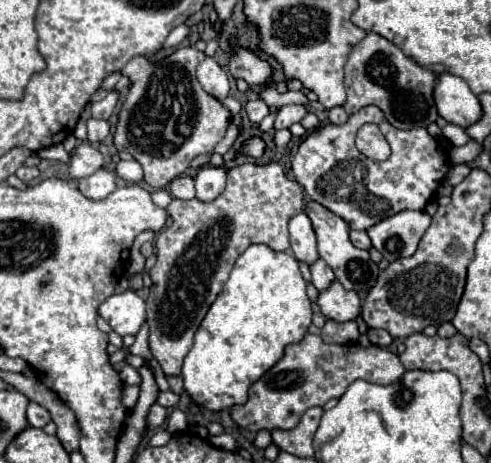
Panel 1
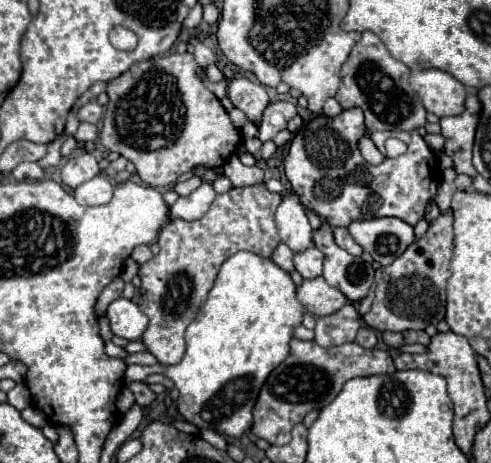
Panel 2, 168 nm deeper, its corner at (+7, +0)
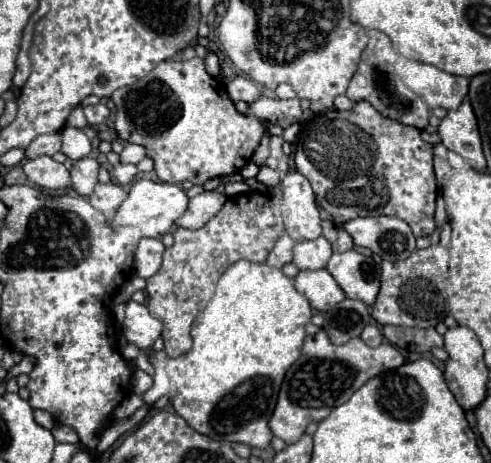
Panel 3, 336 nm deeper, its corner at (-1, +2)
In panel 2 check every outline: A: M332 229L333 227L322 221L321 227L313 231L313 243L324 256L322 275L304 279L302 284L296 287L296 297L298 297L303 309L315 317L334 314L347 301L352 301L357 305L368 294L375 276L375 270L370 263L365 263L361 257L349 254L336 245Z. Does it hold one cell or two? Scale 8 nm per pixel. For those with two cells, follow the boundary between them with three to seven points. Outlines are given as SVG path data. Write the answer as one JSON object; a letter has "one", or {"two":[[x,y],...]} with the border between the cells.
{"A":{"two":[[321,275],[334,287],[347,300]]}}

